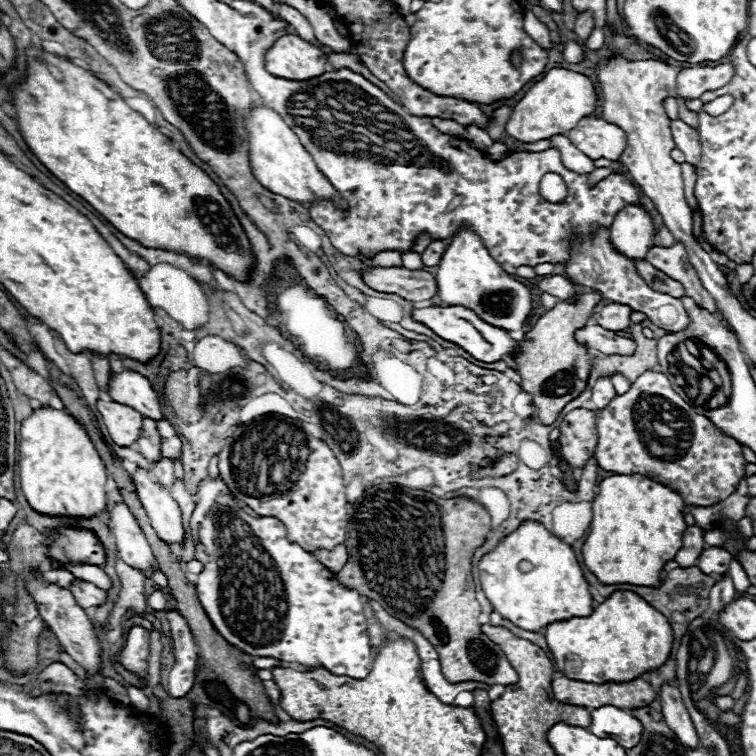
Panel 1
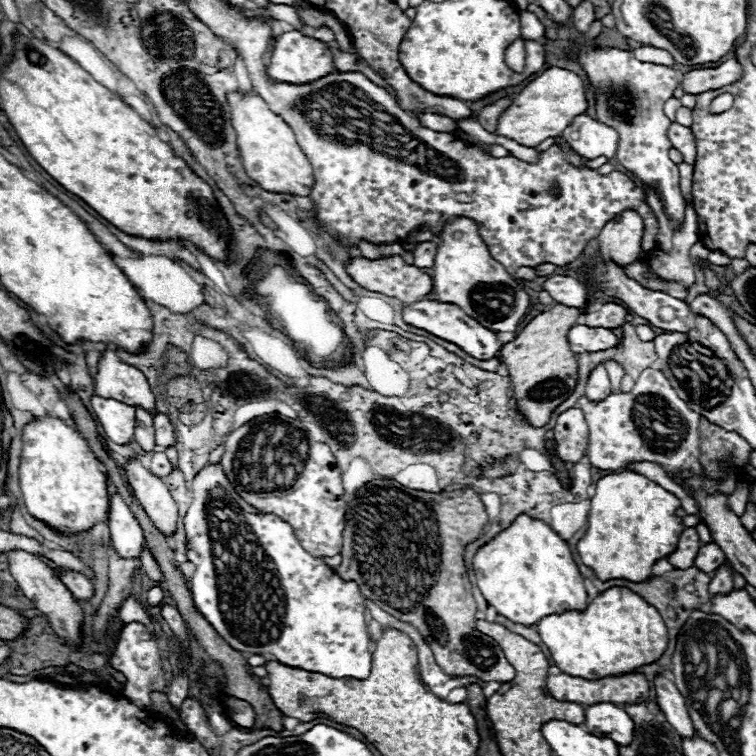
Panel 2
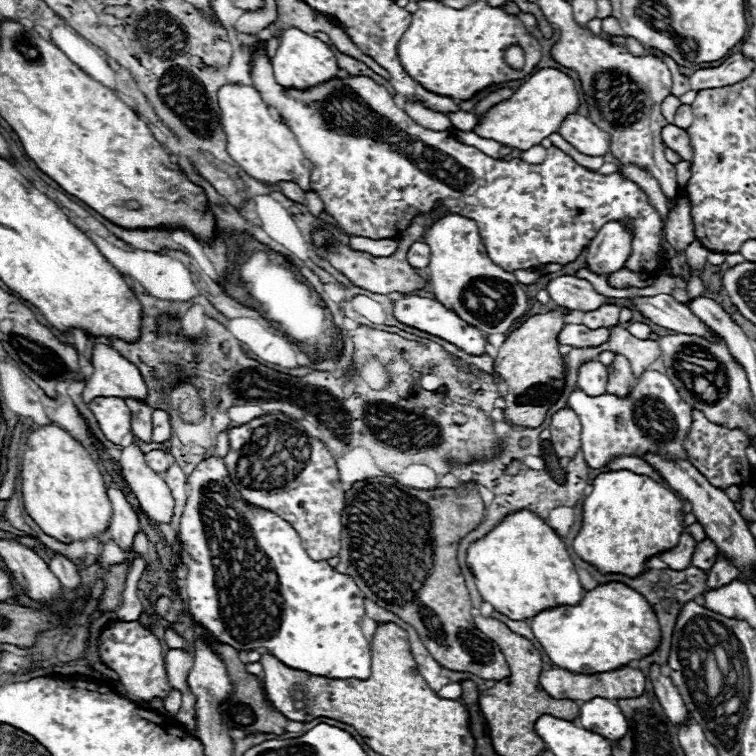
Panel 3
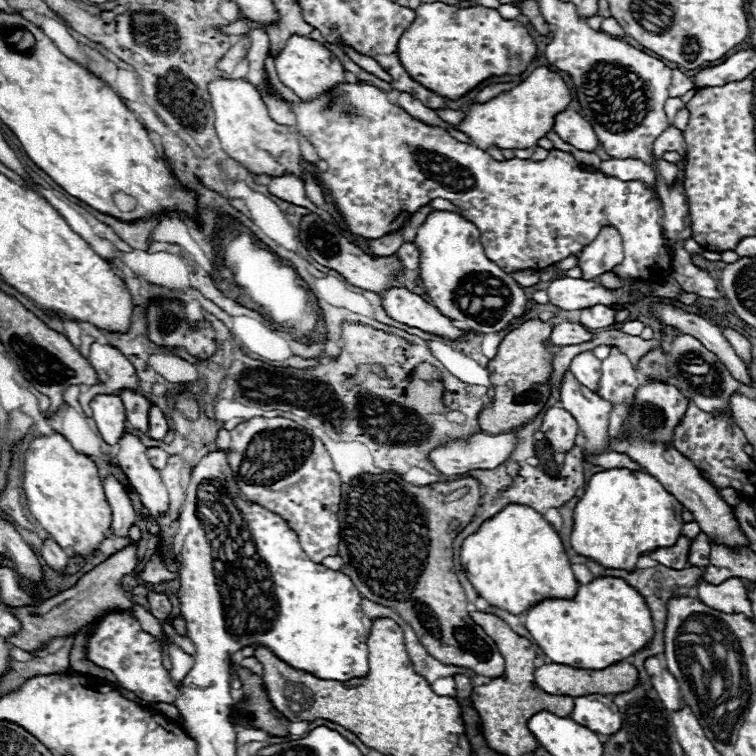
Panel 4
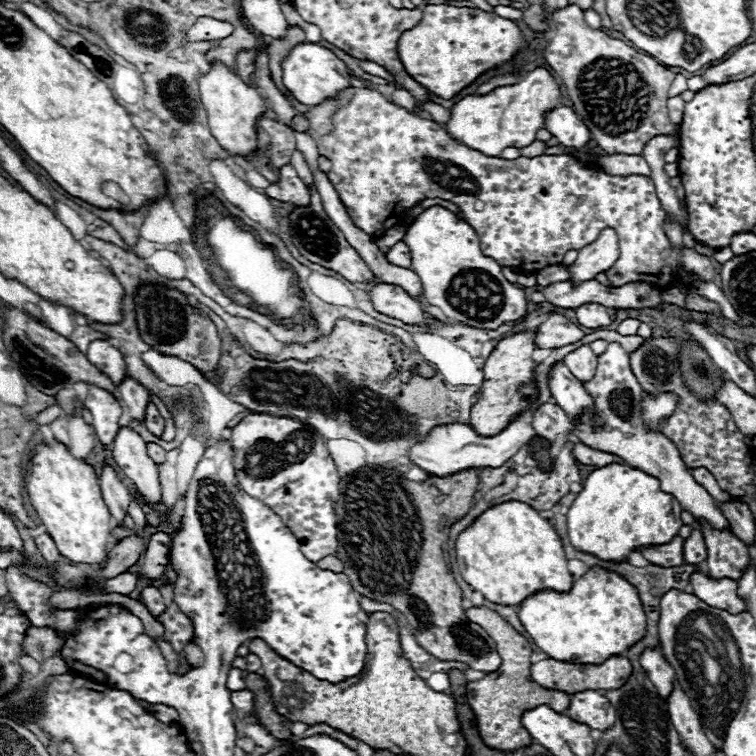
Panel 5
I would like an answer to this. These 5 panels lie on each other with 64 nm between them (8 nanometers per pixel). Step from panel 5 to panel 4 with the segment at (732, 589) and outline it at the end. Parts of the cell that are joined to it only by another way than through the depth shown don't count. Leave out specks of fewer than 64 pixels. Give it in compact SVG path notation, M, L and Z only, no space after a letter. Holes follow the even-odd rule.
M730 578L730 580L724 580L722 584L708 584L700 580L696 586L696 592L698 592L698 598L706 606L712 606L714 610L720 610L726 614L748 614L748 618L754 618L744 582L740 578Z

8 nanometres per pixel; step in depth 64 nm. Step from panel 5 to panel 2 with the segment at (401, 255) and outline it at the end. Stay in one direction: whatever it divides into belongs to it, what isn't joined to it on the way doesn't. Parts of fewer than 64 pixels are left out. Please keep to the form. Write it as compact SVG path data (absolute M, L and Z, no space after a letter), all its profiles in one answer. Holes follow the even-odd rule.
M422 242L414 246L414 264L420 268L430 268L434 264L434 254L436 254L436 244L434 242Z

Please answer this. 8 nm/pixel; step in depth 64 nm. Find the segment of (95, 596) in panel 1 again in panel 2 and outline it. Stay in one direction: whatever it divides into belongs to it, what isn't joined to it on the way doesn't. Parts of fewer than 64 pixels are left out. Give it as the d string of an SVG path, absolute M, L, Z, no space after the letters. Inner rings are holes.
M56 568L56 570L60 572L60 580L64 582L64 586L68 586L68 590L76 598L92 598L94 586L84 574L80 574L76 570L64 570L64 568Z

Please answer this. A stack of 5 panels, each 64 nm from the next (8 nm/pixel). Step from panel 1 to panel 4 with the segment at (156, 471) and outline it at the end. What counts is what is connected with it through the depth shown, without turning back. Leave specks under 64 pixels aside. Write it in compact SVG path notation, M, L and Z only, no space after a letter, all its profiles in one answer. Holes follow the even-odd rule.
M148 448L148 458L152 462L152 466L156 466L158 470L162 470L166 466L166 460L168 460L168 454L162 450L162 448Z

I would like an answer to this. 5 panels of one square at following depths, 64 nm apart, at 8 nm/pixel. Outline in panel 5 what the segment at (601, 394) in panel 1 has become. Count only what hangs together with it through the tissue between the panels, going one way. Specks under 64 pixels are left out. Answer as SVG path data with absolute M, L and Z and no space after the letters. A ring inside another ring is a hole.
M588 344L572 350L570 354L566 354L564 364L568 366L568 370L578 378L578 380L588 380L592 378L594 370L596 370L596 354L590 350Z

